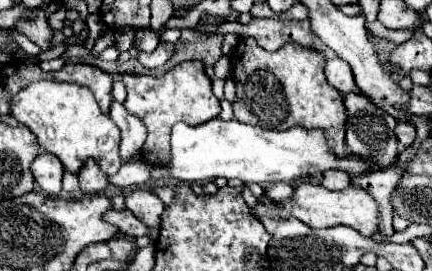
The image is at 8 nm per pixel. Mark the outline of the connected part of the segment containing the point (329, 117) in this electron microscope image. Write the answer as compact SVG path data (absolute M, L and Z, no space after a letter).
M240 38L238 46L230 52L230 60L234 64L234 80L236 80L236 94L238 100L234 104L234 118L244 124L254 124L260 128L270 130L288 130L292 126L304 126L304 128L320 128L328 144L338 156L346 156L346 106L342 94L332 88L324 76L324 52L318 52L314 48L304 48L300 44L286 44L276 52L266 52L260 48L252 38Z

